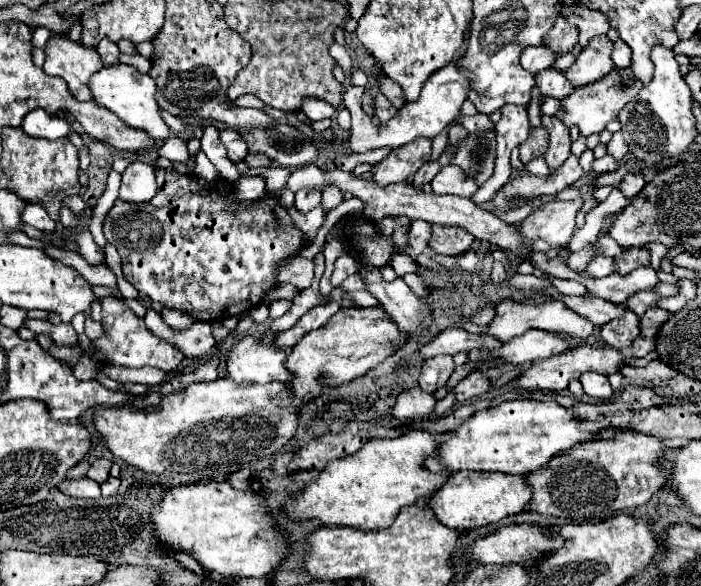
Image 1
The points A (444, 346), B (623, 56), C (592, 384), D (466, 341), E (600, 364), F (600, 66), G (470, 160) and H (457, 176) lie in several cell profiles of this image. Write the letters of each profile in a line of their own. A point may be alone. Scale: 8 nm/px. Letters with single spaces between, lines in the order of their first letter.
A D
B
C
E
F
G
H

